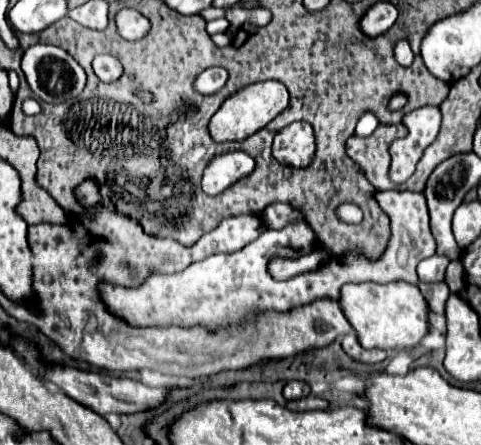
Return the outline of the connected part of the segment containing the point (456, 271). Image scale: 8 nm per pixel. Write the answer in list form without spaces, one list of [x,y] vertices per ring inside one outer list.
[[[455,259],[455,261],[449,263],[443,281],[449,285],[451,293],[459,293],[459,289],[465,285],[465,273],[463,273],[463,267],[461,267],[459,259]]]

